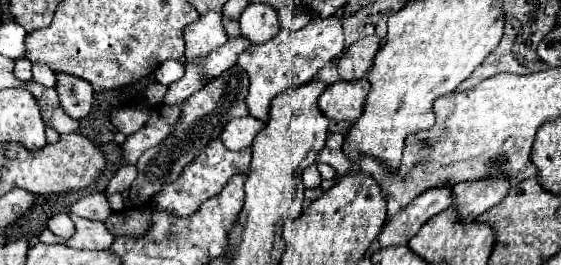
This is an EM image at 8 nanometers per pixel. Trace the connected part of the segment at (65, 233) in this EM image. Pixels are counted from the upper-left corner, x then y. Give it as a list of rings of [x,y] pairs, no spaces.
[[[58,213],[48,221],[48,229],[58,235],[60,239],[70,239],[74,235],[74,225],[68,217],[68,213]]]

